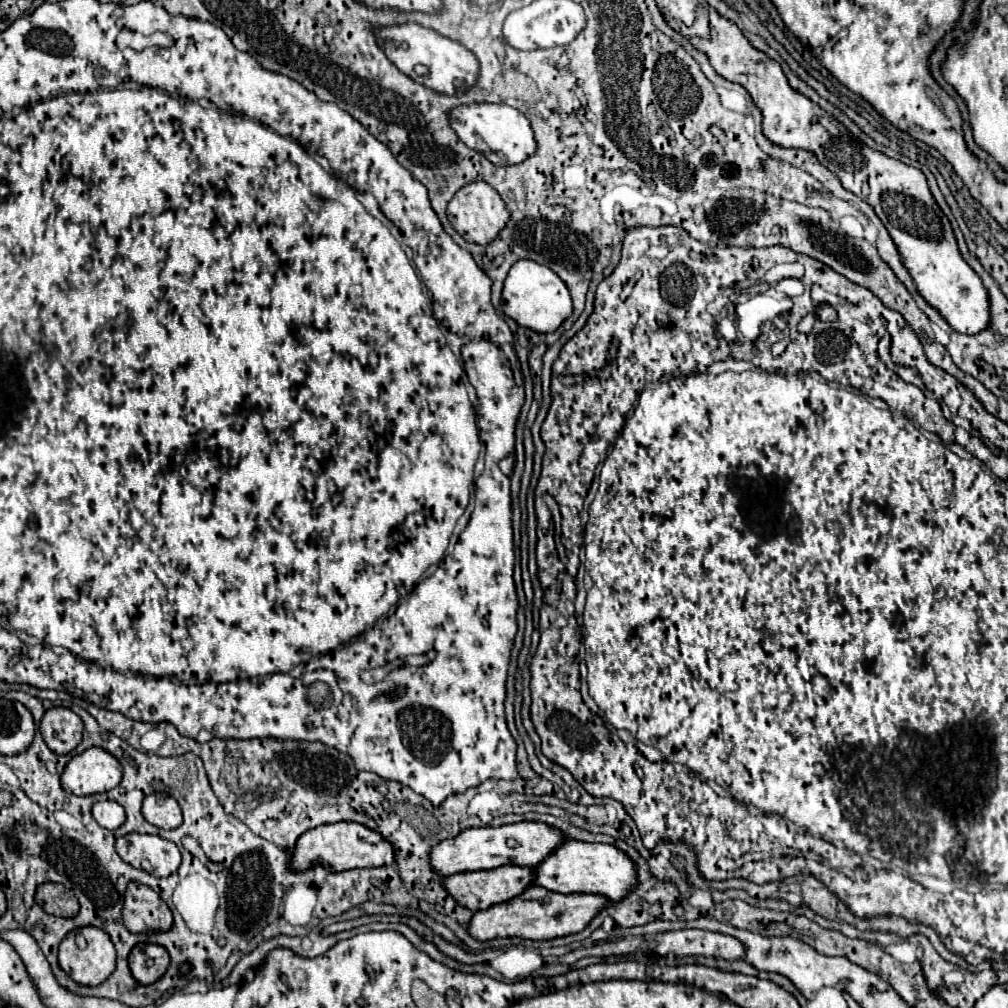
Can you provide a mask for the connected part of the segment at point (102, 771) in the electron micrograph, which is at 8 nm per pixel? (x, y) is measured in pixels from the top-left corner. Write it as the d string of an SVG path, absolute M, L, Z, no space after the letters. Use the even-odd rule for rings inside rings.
M92 746L74 756L62 774L62 786L78 796L106 792L122 780L122 764L104 748Z

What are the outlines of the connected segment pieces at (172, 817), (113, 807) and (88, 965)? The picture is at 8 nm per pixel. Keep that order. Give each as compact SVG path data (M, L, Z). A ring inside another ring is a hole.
M162 794L146 796L142 802L142 814L150 824L164 830L178 828L182 824L180 806L172 796L162 796Z
M114 800L94 802L94 806L92 806L92 816L94 816L94 820L96 820L100 826L104 826L104 828L108 828L108 830L114 830L114 828L122 826L124 820L126 820L124 808L122 808L118 802L114 802Z
M86 926L66 934L58 950L60 968L82 986L102 984L116 968L116 950L102 928ZM76 936L84 936L84 944Z

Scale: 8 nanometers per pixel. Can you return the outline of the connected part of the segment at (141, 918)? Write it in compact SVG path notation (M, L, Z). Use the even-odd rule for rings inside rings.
M132 880L126 886L122 920L130 932L168 930L172 926L172 912L158 892Z

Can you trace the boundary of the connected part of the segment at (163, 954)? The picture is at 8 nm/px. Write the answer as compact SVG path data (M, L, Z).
M146 942L146 944L136 944L132 948L128 962L130 962L132 976L140 984L152 984L158 978L162 978L162 974L166 972L170 964L170 956L166 948L162 948L160 944Z

